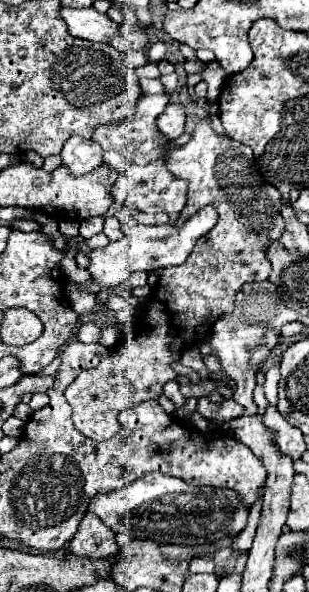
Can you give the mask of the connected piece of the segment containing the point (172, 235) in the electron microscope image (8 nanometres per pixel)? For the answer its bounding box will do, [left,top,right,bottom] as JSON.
[84,206,218,294]

